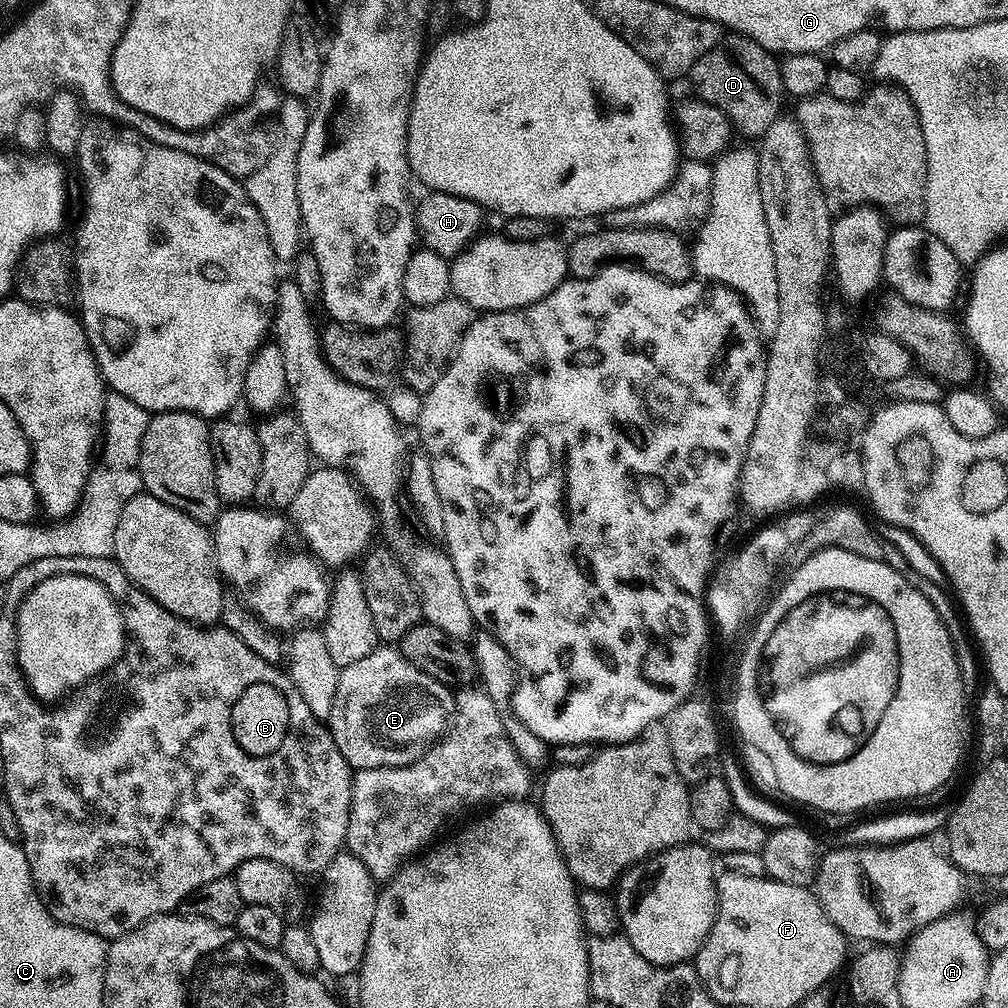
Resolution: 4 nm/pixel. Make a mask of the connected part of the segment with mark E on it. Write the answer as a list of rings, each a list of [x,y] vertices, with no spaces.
[[[377,646],[366,658],[358,658],[358,662],[340,669],[332,712],[326,723],[342,758],[352,769],[401,768],[414,763],[441,739],[453,716],[454,692],[449,685],[430,678],[430,674],[422,674],[418,666],[401,654],[399,647]]]

